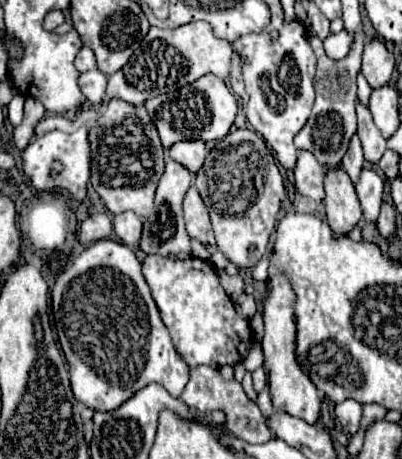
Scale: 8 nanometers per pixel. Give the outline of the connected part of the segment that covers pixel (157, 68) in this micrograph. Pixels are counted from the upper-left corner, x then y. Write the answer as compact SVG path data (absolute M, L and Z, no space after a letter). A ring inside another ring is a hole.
M188 23L176 29L158 29L150 27L148 35L140 43L140 49L134 51L130 61L108 77L108 89L106 89L106 101L110 99L122 99L130 105L142 105L144 101L158 97L162 93L170 91L170 83L184 87L198 81L202 75L212 73L218 79L226 81L230 73L230 55L232 45L224 39L214 37L208 23ZM170 47L174 47L176 55L170 59Z

